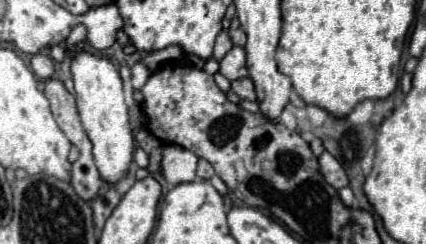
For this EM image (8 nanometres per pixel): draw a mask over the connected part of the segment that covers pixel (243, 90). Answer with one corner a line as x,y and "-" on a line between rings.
250,78
234,80
234,82
232,82
232,92
238,94
240,98
244,98
244,100
256,100
254,86
252,86
252,80
250,80

